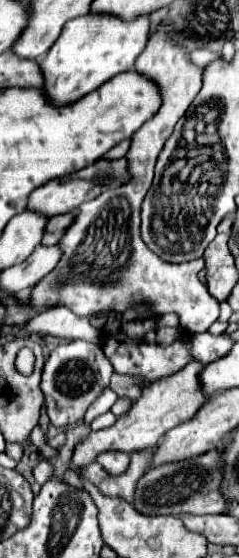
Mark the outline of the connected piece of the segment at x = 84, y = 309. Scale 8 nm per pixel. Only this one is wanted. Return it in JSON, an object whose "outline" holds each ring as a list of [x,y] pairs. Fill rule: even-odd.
{"outline":[[[173,20],[159,22],[145,52],[135,64],[137,72],[157,80],[163,92],[163,104],[159,112],[133,134],[131,150],[125,156],[129,160],[131,180],[79,206],[81,212],[77,214],[77,220],[69,226],[69,232],[65,232],[59,242],[63,252],[61,264],[57,264],[57,268],[31,292],[31,304],[39,310],[43,306],[63,304],[77,316],[89,316],[101,310],[115,310],[121,314],[131,304],[141,304],[145,300],[155,314],[177,312],[181,328],[189,330],[191,334],[207,332],[209,326],[219,318],[219,302],[197,278],[197,272],[203,268],[203,260],[199,258],[185,264],[163,262],[145,246],[139,236],[141,202],[153,182],[155,160],[177,120],[185,114],[203,84],[203,68],[189,60],[187,50],[173,40],[173,32]]]}

